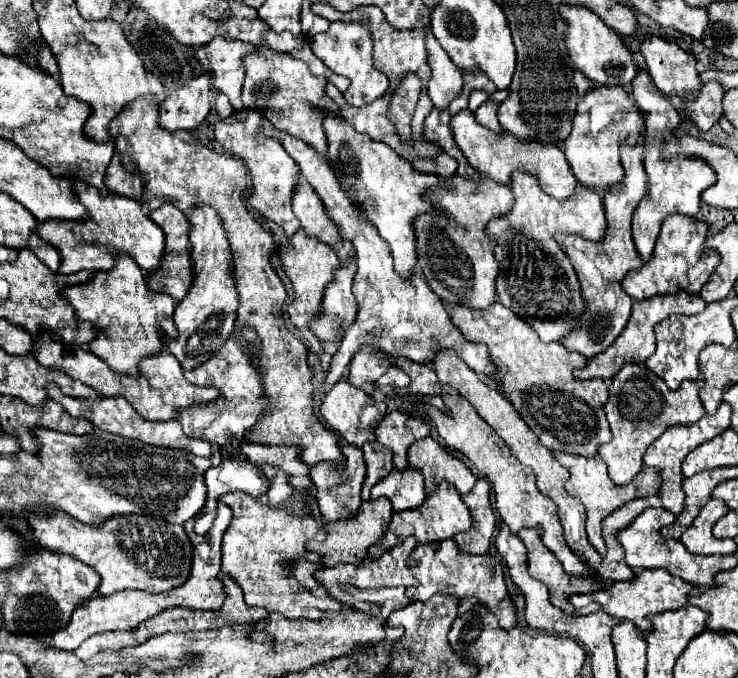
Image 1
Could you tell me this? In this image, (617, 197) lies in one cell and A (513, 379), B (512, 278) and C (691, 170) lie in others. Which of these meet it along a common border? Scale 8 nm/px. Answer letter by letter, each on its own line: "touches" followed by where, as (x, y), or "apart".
A: touches (574, 351)
B: touches (573, 265)
C: touches (639, 203)

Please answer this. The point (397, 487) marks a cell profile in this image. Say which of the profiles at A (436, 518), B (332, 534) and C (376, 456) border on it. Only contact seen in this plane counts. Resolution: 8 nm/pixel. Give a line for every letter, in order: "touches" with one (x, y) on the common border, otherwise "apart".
A: touches (412, 507)
B: touches (388, 500)
C: touches (378, 481)

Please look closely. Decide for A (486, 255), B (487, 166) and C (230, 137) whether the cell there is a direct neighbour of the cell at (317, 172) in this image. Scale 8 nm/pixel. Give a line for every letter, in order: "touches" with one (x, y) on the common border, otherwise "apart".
A: touches (433, 290)
B: apart
C: touches (283, 148)

